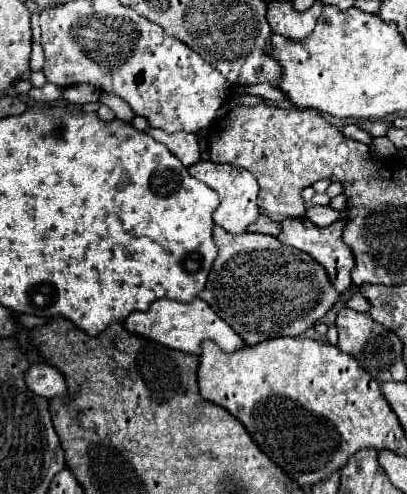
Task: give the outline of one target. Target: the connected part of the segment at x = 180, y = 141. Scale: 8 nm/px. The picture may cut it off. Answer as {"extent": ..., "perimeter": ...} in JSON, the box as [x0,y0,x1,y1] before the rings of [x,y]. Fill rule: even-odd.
{"extent":[147,129,201,165],"perimeter":[[[149,129],[147,131],[155,141],[167,145],[167,149],[185,165],[193,165],[201,159],[201,151],[199,151],[199,139],[195,133],[185,133],[185,131],[179,131],[179,133],[171,133],[171,135],[165,135],[161,129]]]}

